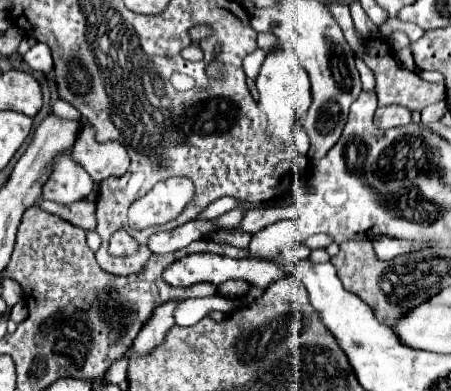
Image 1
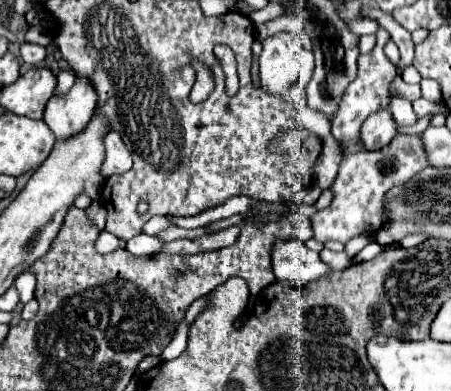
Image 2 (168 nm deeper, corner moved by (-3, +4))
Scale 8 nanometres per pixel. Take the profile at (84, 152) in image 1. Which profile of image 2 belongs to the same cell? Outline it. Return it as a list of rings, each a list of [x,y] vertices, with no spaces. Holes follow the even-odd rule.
[[[110,131],[106,135],[104,143],[106,143],[106,159],[102,163],[102,175],[108,179],[112,175],[120,175],[120,173],[130,171],[130,167],[132,167],[132,155],[126,149],[126,145],[122,143],[120,133]]]

